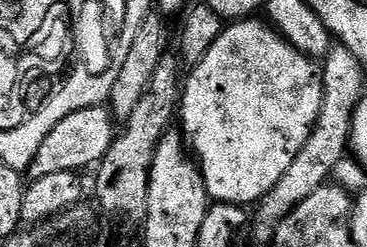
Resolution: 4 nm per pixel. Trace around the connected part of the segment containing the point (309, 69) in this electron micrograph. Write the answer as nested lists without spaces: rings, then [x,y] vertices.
[[[259,20],[232,21],[230,25],[223,29],[221,36],[217,36],[213,48],[209,48],[209,52],[205,52],[203,59],[196,66],[190,67],[189,73],[191,75],[188,78],[186,75],[185,81],[181,86],[181,105],[177,110],[181,122],[183,118],[181,133],[186,145],[189,147],[190,153],[199,164],[200,172],[203,173],[203,183],[207,189],[207,197],[215,204],[228,202],[234,206],[246,207],[248,205],[247,202],[255,204],[260,199],[263,199],[277,182],[285,176],[285,172],[289,171],[289,166],[293,164],[298,153],[305,147],[306,141],[309,140],[309,136],[313,132],[319,120],[319,113],[322,110],[323,80],[320,67],[312,59],[306,58],[301,52],[297,52],[297,48],[289,45],[276,30],[271,29],[266,21],[255,21]]]

